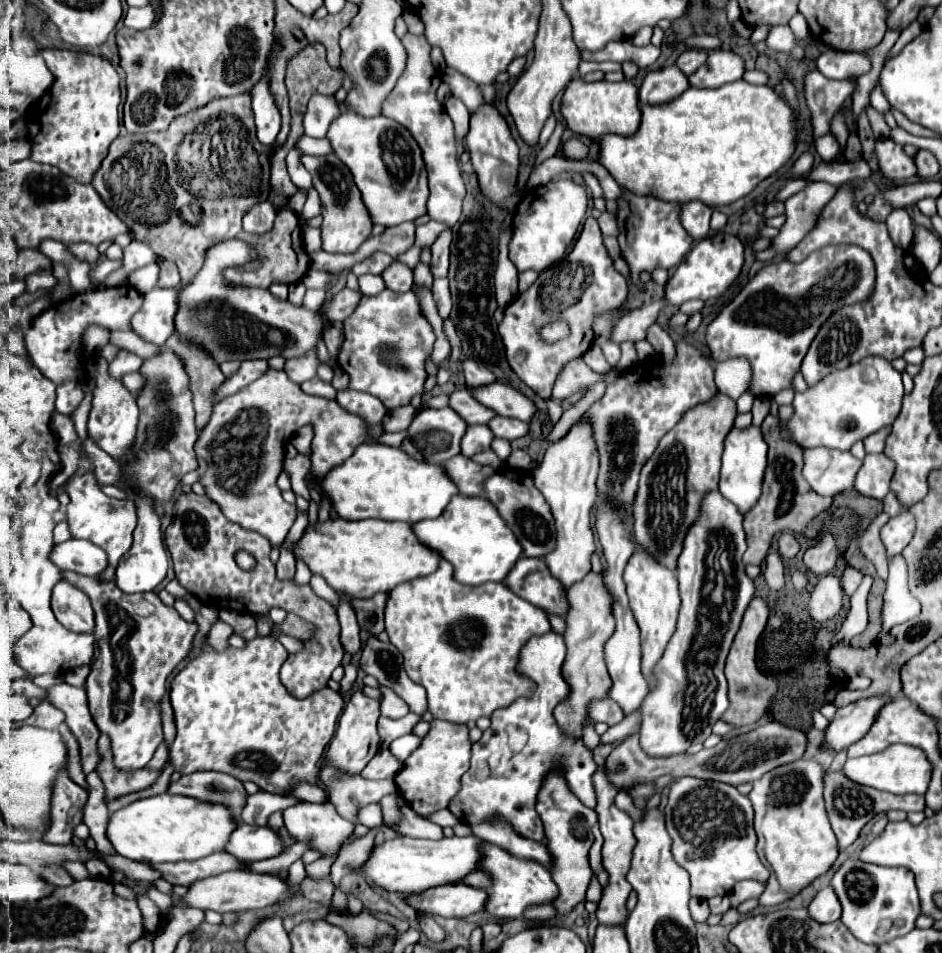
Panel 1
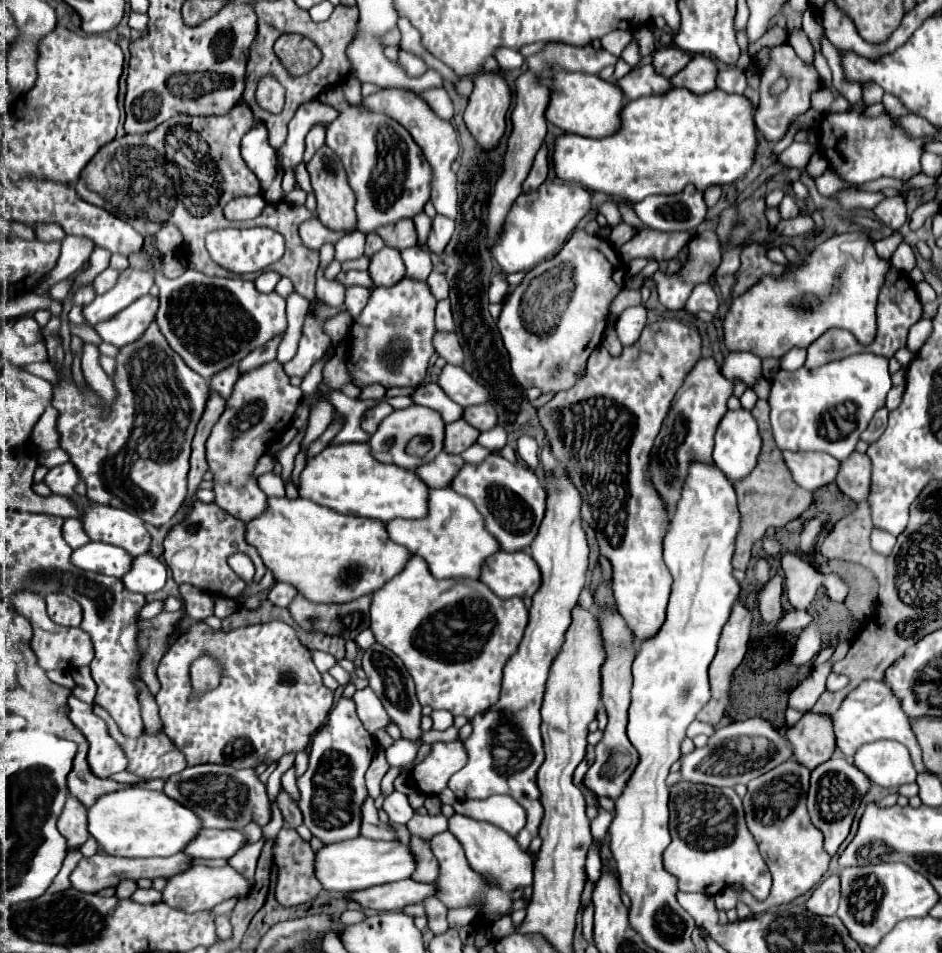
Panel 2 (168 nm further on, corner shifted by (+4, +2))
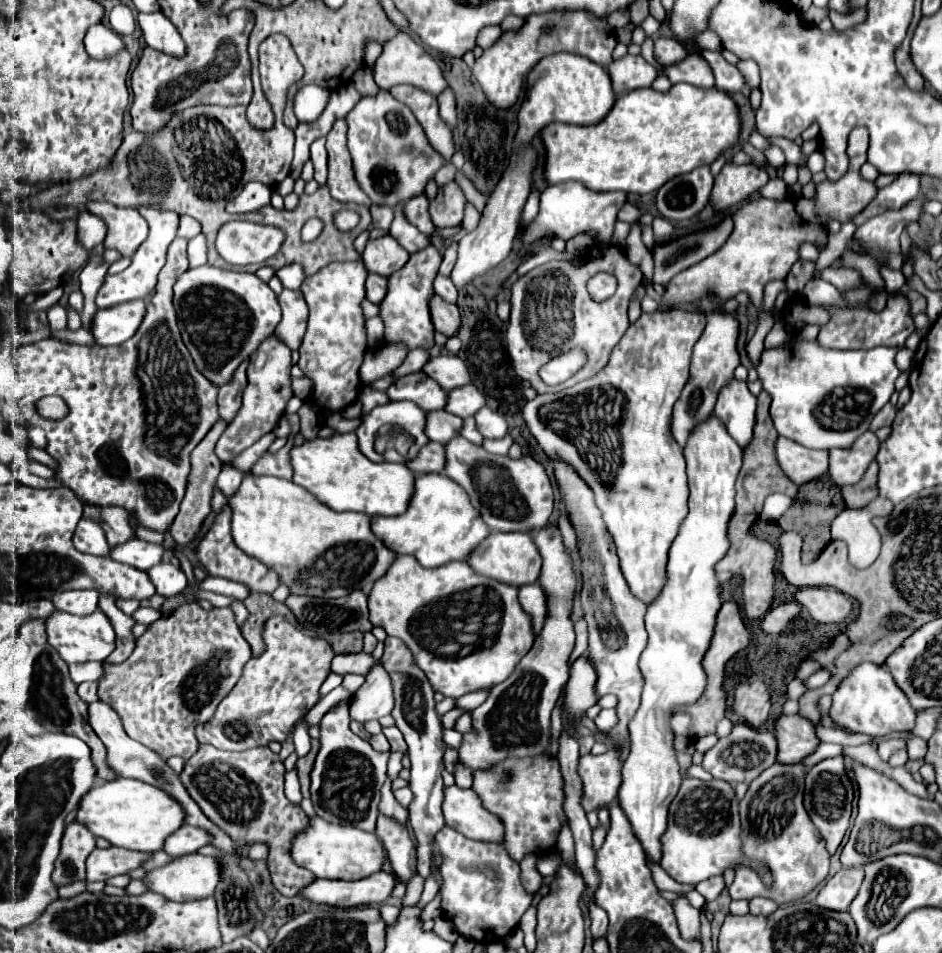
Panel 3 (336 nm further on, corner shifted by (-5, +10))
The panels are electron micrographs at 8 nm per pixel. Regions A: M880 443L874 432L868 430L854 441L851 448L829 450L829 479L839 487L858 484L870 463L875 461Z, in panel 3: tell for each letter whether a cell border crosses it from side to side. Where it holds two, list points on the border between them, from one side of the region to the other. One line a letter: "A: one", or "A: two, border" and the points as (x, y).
A: one

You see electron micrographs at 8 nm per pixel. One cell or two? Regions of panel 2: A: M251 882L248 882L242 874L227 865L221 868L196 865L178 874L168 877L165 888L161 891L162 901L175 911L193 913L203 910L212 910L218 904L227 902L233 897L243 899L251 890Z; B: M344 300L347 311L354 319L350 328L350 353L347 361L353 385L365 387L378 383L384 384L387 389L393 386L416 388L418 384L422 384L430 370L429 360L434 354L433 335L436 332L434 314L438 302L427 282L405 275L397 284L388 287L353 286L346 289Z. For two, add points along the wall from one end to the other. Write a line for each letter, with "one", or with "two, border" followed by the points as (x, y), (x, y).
A: one
B: two, border (372, 288), (368, 301), (360, 311), (360, 314), (354, 319)

